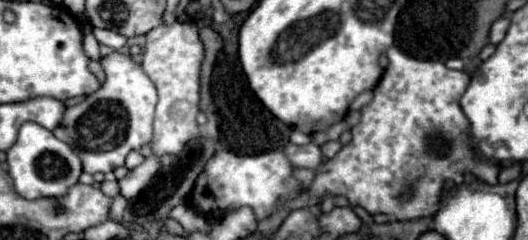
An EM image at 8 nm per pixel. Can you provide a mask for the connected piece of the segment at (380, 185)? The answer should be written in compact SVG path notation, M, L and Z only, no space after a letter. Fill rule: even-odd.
M391 46L391 48L387 50L387 58L389 58L389 66L385 68L385 74L383 74L381 82L379 82L377 88L373 90L375 98L373 98L371 104L367 104L367 106L361 110L361 122L359 122L357 126L353 126L353 130L351 130L353 140L351 140L347 146L343 146L335 158L327 160L325 164L321 164L321 166L315 170L317 176L315 176L313 184L309 186L309 190L311 190L311 204L317 204L317 202L323 198L325 192L331 192L331 194L335 194L335 196L345 196L353 206L359 204L359 206L365 208L369 214L383 212L383 214L395 214L397 220L415 220L415 218L423 218L423 216L435 216L435 212L439 210L441 188L443 188L443 182L445 182L445 180L453 180L455 184L461 184L461 182L463 182L463 174L465 174L465 172L473 172L473 174L479 176L479 180L483 180L483 182L487 182L487 184L497 184L499 168L493 166L493 164L481 164L481 162L477 162L475 150L469 148L469 144L467 144L467 128L469 128L469 124L467 124L467 118L463 116L463 112L461 112L461 108L459 108L459 98L461 98L461 94L465 92L465 88L467 88L467 84L469 84L469 76L467 76L465 72L451 70L451 68L447 68L445 64L441 64L441 62L437 62L437 60L417 60L417 58L411 58L411 56L403 54L397 46ZM409 184L415 184L415 190L413 190L411 196L405 200L405 188L407 188Z

